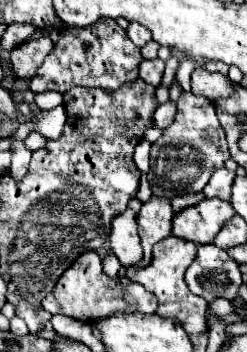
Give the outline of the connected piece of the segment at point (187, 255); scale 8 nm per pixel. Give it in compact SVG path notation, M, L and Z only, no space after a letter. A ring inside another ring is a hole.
M166 237L164 241L156 243L152 247L152 261L148 267L130 267L126 269L126 277L130 281L138 281L140 285L144 285L150 293L156 295L158 299L158 315L160 317L172 317L176 319L184 331L188 335L196 335L196 333L206 333L206 317L204 317L204 311L208 307L208 303L200 297L196 297L186 281L184 281L184 273L188 269L188 265L194 261L196 257L196 245L192 245L190 241L182 241L178 237Z

